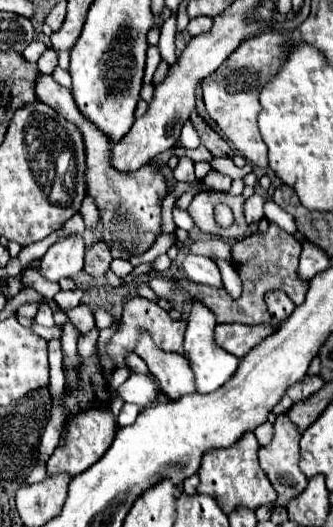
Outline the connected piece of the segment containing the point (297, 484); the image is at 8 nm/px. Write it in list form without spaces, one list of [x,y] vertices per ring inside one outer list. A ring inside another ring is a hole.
[[[287,414],[277,416],[277,422],[275,422],[273,428],[275,428],[275,436],[273,436],[271,444],[259,448],[259,464],[261,464],[261,470],[267,474],[269,482],[273,484],[273,488],[277,492],[275,506],[287,506],[307,486],[307,478],[305,478],[305,474],[301,474],[301,468],[299,468],[299,440],[301,440],[301,434],[299,434],[297,426],[289,420]]]

